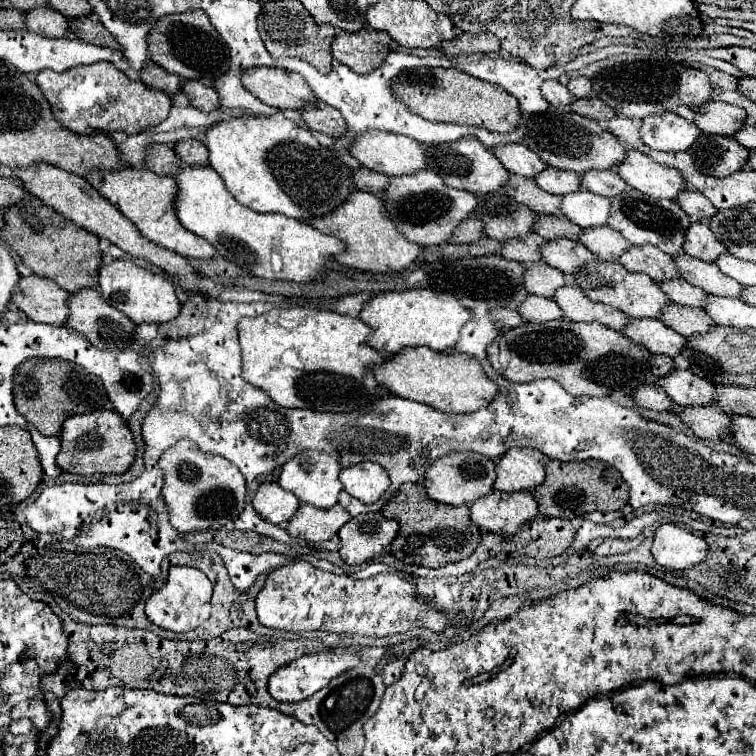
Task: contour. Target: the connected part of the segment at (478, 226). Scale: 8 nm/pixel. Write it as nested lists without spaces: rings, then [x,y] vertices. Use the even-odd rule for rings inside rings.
[[[467,218],[459,224],[459,228],[455,230],[455,234],[451,236],[449,242],[453,244],[467,244],[467,242],[477,242],[479,238],[483,238],[483,222],[479,218]]]

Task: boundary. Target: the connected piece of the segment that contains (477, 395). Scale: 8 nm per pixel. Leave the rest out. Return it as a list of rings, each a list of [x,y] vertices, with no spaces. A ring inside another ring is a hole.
[[[431,348],[403,350],[381,366],[375,366],[373,372],[379,384],[383,384],[391,394],[423,402],[441,412],[475,412],[479,408],[487,408],[499,394],[499,386],[483,372],[477,358],[459,352],[445,354]]]

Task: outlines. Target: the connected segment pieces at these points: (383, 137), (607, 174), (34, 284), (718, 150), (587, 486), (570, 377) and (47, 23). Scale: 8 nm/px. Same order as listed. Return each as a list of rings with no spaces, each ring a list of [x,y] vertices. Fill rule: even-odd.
[[[367,132],[355,136],[351,156],[365,168],[387,176],[405,176],[429,168],[427,154],[417,140],[391,132]]]
[[[589,170],[587,174],[581,176],[581,188],[589,190],[593,194],[599,194],[599,196],[613,198],[615,194],[623,194],[627,184],[613,170],[603,170],[603,172]]]
[[[23,276],[19,280],[19,292],[13,302],[27,314],[29,320],[41,324],[63,326],[69,316],[69,292],[59,288],[53,280],[41,276]]]
[[[701,136],[687,150],[699,172],[707,176],[731,176],[739,172],[751,150],[727,136]]]
[[[551,460],[547,464],[547,478],[541,486],[533,492],[539,512],[547,518],[573,518],[583,516],[593,510],[613,512],[627,504],[629,500],[629,486],[621,478],[621,474],[599,460],[583,460],[583,462],[559,462]]]
[[[527,322],[525,326],[503,330],[501,336],[489,346],[487,354],[493,368],[511,382],[553,378],[573,396],[609,396],[615,390],[635,390],[637,386],[651,382],[645,380],[651,376],[651,354],[621,332],[615,332],[599,322]]]
[[[49,6],[27,12],[25,24],[27,24],[27,30],[47,38],[63,38],[69,34],[69,20]]]

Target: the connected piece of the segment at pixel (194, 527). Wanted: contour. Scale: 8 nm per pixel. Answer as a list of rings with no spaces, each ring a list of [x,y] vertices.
[[[181,440],[163,452],[159,466],[165,474],[163,498],[169,506],[171,524],[179,532],[217,530],[229,520],[235,520],[245,508],[245,478],[227,458],[207,454],[191,440]]]

